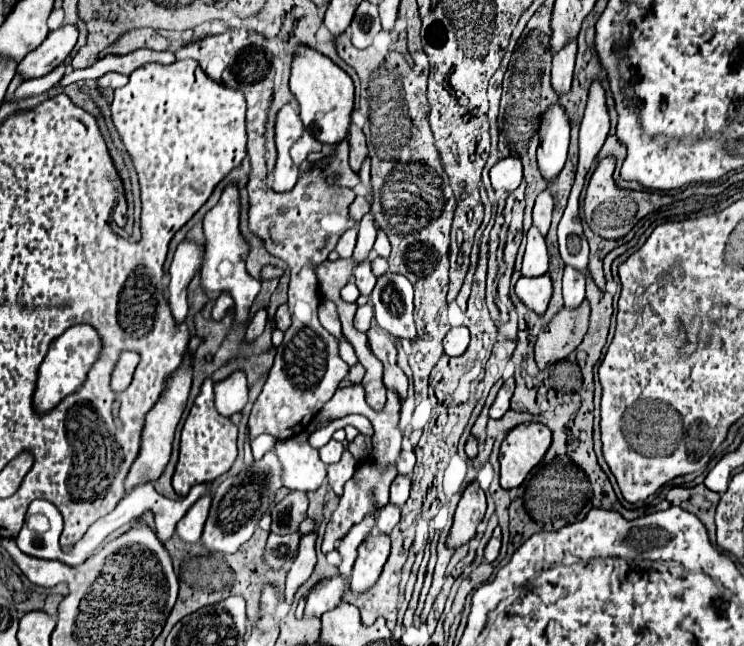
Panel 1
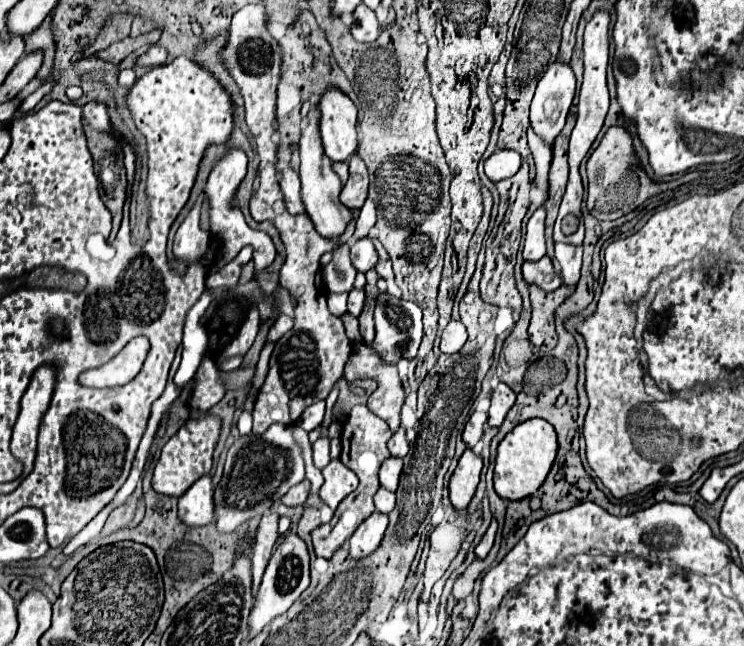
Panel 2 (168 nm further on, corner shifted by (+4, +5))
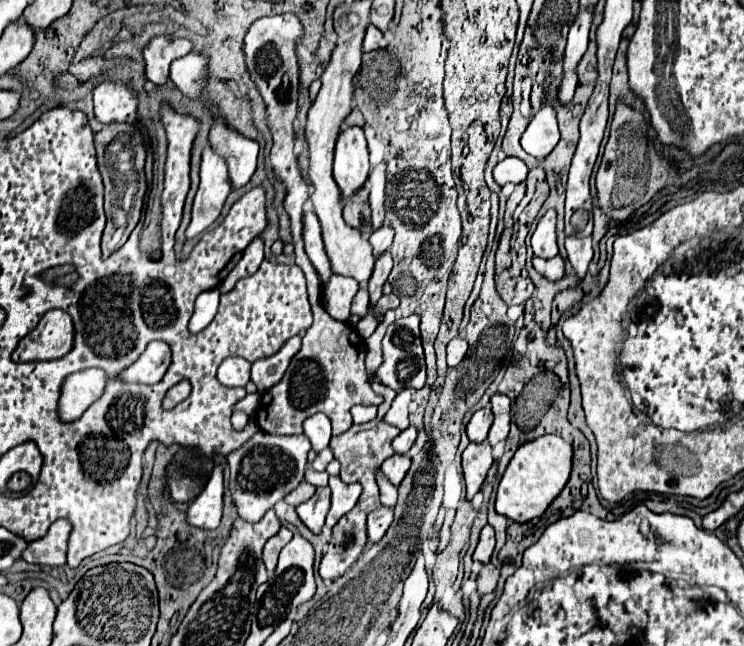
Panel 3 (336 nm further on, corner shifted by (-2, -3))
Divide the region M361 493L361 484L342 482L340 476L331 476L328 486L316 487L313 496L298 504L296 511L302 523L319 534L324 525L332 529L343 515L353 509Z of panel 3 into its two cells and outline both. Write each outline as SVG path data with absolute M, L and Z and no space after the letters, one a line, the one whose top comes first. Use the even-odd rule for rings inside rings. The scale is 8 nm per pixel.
M331 476L328 480L328 488L331 492L331 504L325 525L332 529L343 515L357 505L362 486L359 483L342 482L340 476Z
M328 486L316 487L313 496L298 504L296 511L299 519L315 534L319 534L326 522L331 504L331 492Z

